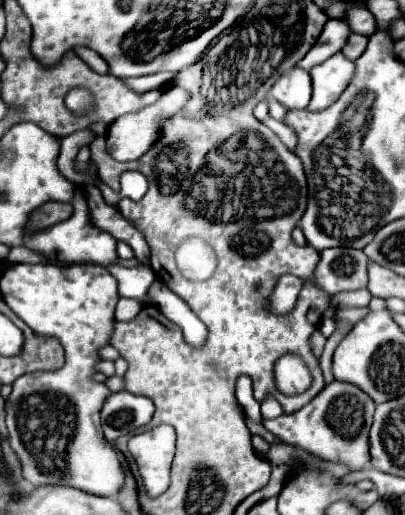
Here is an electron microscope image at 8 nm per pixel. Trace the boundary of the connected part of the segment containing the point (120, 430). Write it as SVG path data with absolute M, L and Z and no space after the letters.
M129 391L113 393L101 411L105 439L111 443L121 435L129 435L129 431L147 425L151 417L153 401L149 397L133 395Z

